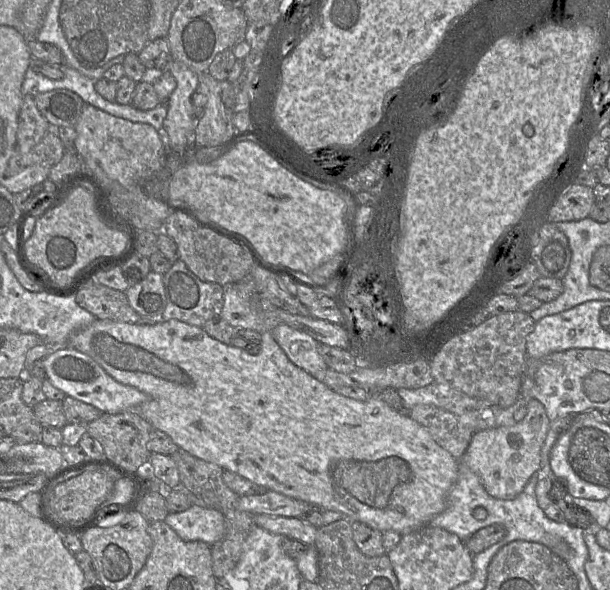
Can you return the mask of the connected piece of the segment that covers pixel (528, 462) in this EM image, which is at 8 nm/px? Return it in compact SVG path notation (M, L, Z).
M537 399L529 400L526 407L527 415L515 425L475 433L461 460L458 460L479 477L487 493L494 498L514 499L540 469L541 448L550 429L550 420Z

